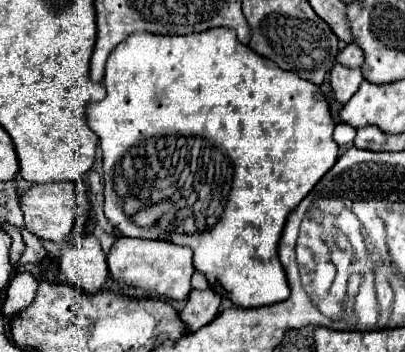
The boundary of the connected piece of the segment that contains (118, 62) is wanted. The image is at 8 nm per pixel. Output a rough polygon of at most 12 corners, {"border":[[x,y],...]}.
{"border":[[211,27],[137,31],[87,123],[125,237],[285,301],[335,165],[319,87]]}

